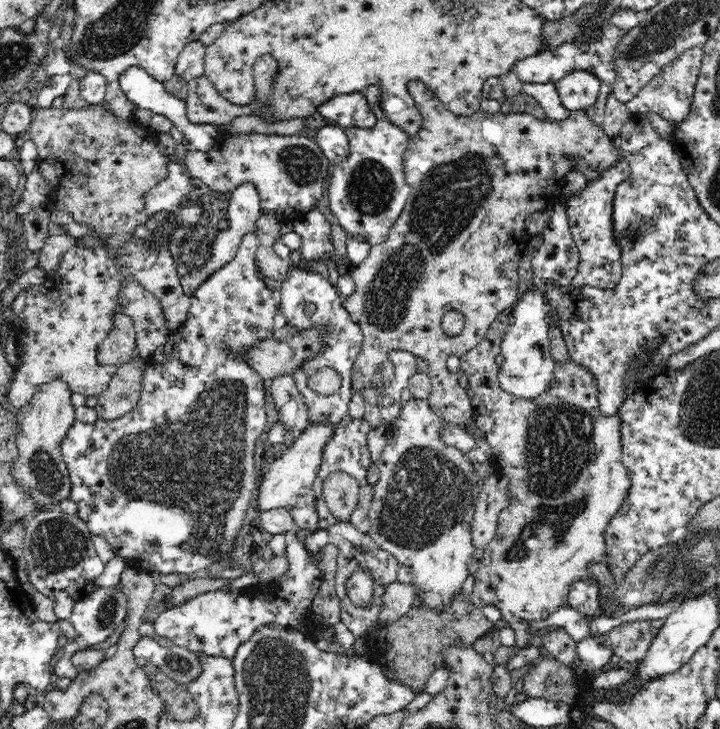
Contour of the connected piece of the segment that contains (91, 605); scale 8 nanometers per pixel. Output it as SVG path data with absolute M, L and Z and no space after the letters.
M121 583L111 587L98 587L86 597L80 598L73 606L72 614L69 618L69 621L73 624L79 635L76 639L70 642L68 641L66 644L63 657L60 658L53 670L54 678L59 679L66 677L69 678L71 682L74 682L79 673L71 662L72 656L77 650L86 649L94 646L94 644L105 642L107 638L112 636L112 633L116 631L116 628L122 624L122 621L124 621L124 618L127 616L128 607L129 598Z

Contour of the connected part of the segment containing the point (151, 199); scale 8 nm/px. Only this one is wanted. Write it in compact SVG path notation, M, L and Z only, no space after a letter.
M174 153L171 154L168 167L171 168L168 170L168 177L160 180L156 187L144 195L144 210L149 215L161 210L168 212L177 209L177 204L195 190L193 179L186 173L184 164L180 163Z

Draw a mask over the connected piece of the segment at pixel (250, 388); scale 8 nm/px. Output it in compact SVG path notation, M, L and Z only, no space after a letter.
M256 232L246 234L240 242L234 260L230 260L219 268L208 280L205 280L191 296L192 306L188 309L188 318L182 325L167 336L166 342L159 346L144 362L142 372L142 392L140 400L128 414L116 420L99 419L94 423L84 423L78 420L72 422L61 445L63 461L71 477L71 497L77 504L77 514L86 523L93 535L101 536L112 546L116 555L125 559L127 566L139 568L145 572L184 573L189 574L211 568L212 564L226 558L236 540L248 529L246 510L250 508L252 496L256 494L256 468L254 467L254 450L262 432L266 430L266 400L264 390L267 381L264 380L250 365L245 364L241 350L257 341L271 338L274 332L274 316L278 314L278 302L274 300L273 290L262 280L257 271L255 256L258 246Z

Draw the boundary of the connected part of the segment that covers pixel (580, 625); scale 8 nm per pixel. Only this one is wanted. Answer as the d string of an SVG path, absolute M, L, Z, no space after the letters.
M565 605L549 614L544 620L530 622L530 629L536 632L548 626L556 626L563 628L576 643L580 643L590 637L590 619L591 617L584 613Z

